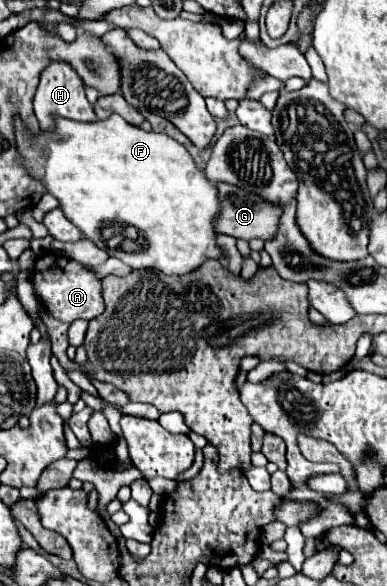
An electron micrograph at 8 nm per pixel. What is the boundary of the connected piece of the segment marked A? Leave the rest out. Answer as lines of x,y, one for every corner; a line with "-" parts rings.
45,253
35,261
35,277
33,277
33,285
35,285
35,295
39,297
39,301
49,309
49,313
65,323
73,323
77,319
93,319
97,315
103,313
105,303
101,297
101,281
87,271
81,263
63,257
63,255
53,255
53,253

